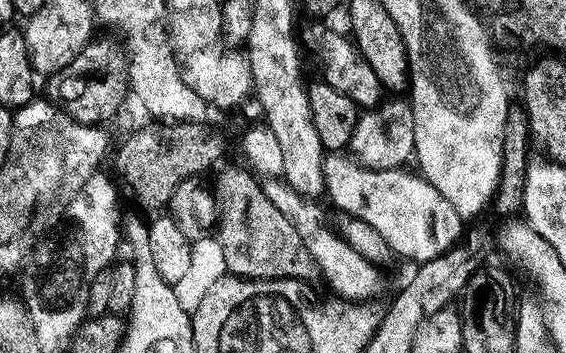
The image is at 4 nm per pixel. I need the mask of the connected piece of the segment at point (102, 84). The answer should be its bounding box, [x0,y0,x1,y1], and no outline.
[48,37,131,127]

